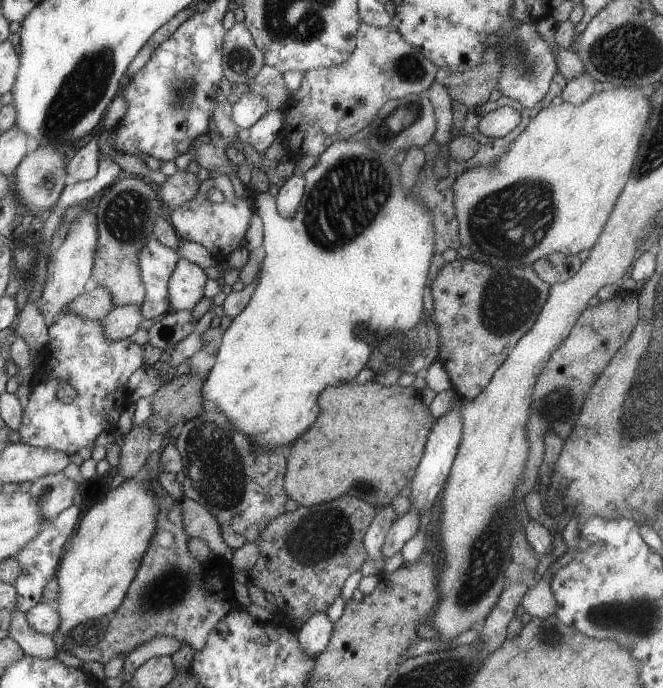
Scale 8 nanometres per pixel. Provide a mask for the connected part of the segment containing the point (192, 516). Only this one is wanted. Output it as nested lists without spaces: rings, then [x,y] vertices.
[[[184,496],[179,503],[186,536],[201,538],[209,547],[214,558],[229,560],[233,556],[233,550],[223,542],[219,524],[209,510],[203,505],[197,504],[193,499]]]

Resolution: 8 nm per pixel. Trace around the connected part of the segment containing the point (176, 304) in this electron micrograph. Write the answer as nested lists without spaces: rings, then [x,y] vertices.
[[[181,258],[168,280],[169,311],[190,310],[203,296],[207,276],[203,268]]]

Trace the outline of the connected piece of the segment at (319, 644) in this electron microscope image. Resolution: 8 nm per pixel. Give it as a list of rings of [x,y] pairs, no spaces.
[[[315,612],[299,628],[297,642],[305,656],[315,659],[316,656],[327,646],[332,629],[332,621],[327,614]]]

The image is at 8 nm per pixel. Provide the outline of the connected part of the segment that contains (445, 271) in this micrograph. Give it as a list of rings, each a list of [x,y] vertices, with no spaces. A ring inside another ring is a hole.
[[[468,256],[445,262],[430,293],[438,332],[437,355],[460,399],[473,400],[488,386],[517,340],[533,327],[550,291],[551,285],[542,281],[531,265],[500,270]]]

